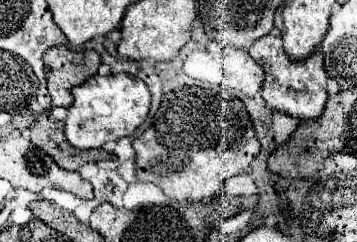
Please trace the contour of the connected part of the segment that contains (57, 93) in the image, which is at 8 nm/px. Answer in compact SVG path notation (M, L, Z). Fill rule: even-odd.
M60 45L44 53L44 65L52 105L70 107L70 89L82 85L86 79L96 75L100 55L96 51L70 51L68 47Z

